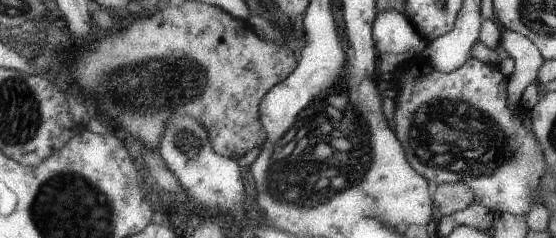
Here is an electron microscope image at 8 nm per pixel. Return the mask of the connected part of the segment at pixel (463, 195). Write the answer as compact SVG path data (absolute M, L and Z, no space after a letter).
M463 182L438 183L438 186L434 188L432 206L439 218L464 210L473 202L474 196L471 187L466 186Z

